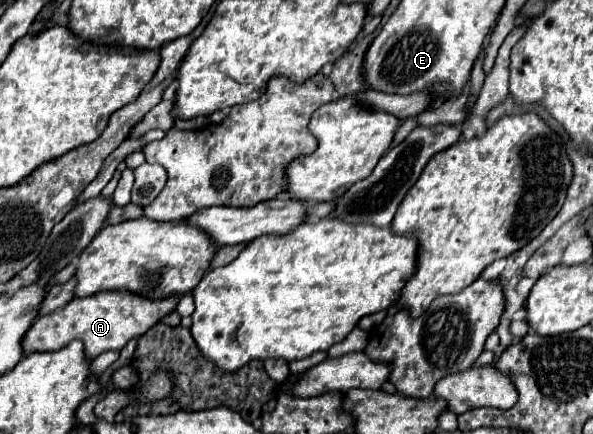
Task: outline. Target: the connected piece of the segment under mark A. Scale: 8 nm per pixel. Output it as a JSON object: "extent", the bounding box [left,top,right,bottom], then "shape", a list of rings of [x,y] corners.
{"extent":[21,292,177,360],"shape":[[[101,292],[95,296],[85,296],[71,300],[59,312],[35,318],[33,326],[21,340],[23,352],[51,352],[67,346],[79,338],[85,346],[85,356],[89,360],[97,358],[107,350],[121,350],[133,336],[145,334],[153,324],[157,324],[165,314],[173,312],[177,306],[175,300],[143,300],[141,296],[131,296],[131,292]]]}

